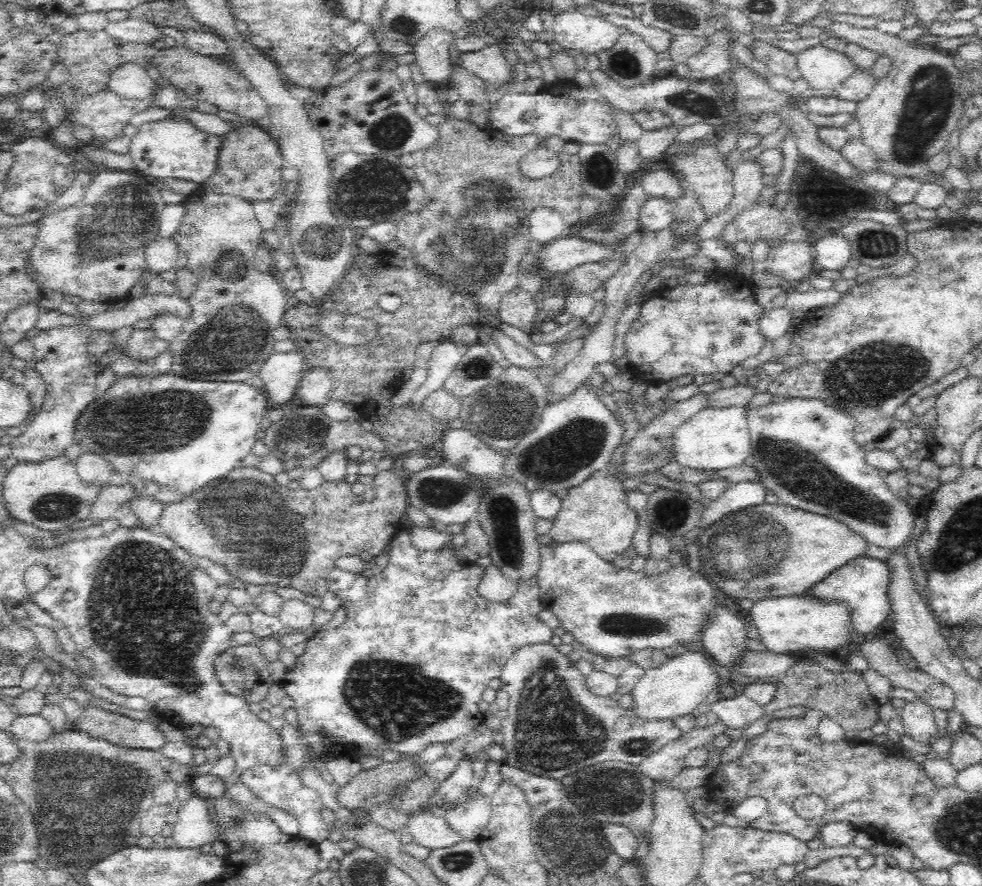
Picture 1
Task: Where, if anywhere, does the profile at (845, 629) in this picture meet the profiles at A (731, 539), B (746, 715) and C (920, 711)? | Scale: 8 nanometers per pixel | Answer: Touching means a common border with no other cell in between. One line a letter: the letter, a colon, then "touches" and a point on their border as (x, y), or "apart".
A: touches (782, 595)
B: apart
C: apart

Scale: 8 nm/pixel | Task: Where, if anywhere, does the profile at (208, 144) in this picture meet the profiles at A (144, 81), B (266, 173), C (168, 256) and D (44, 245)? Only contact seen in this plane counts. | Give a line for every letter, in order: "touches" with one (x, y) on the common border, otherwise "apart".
A: apart
B: touches (217, 160)
C: apart
D: touches (143, 174)

